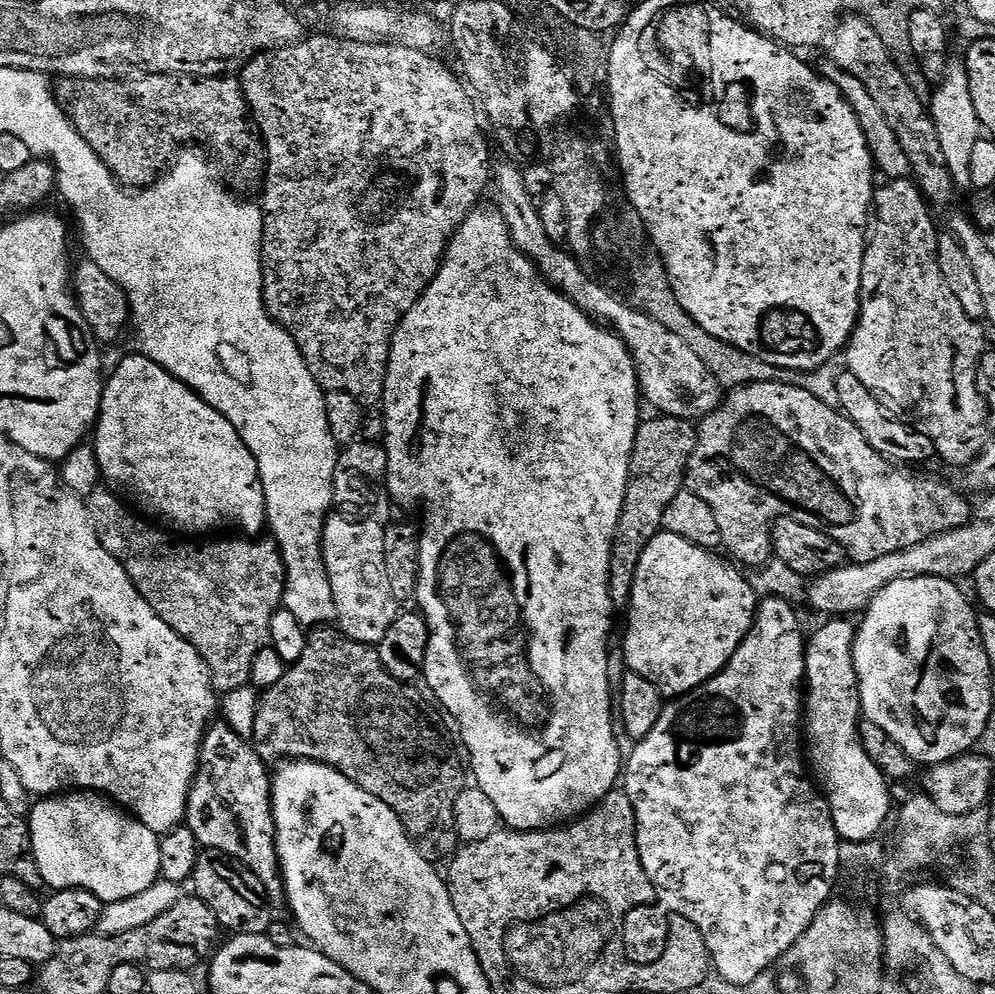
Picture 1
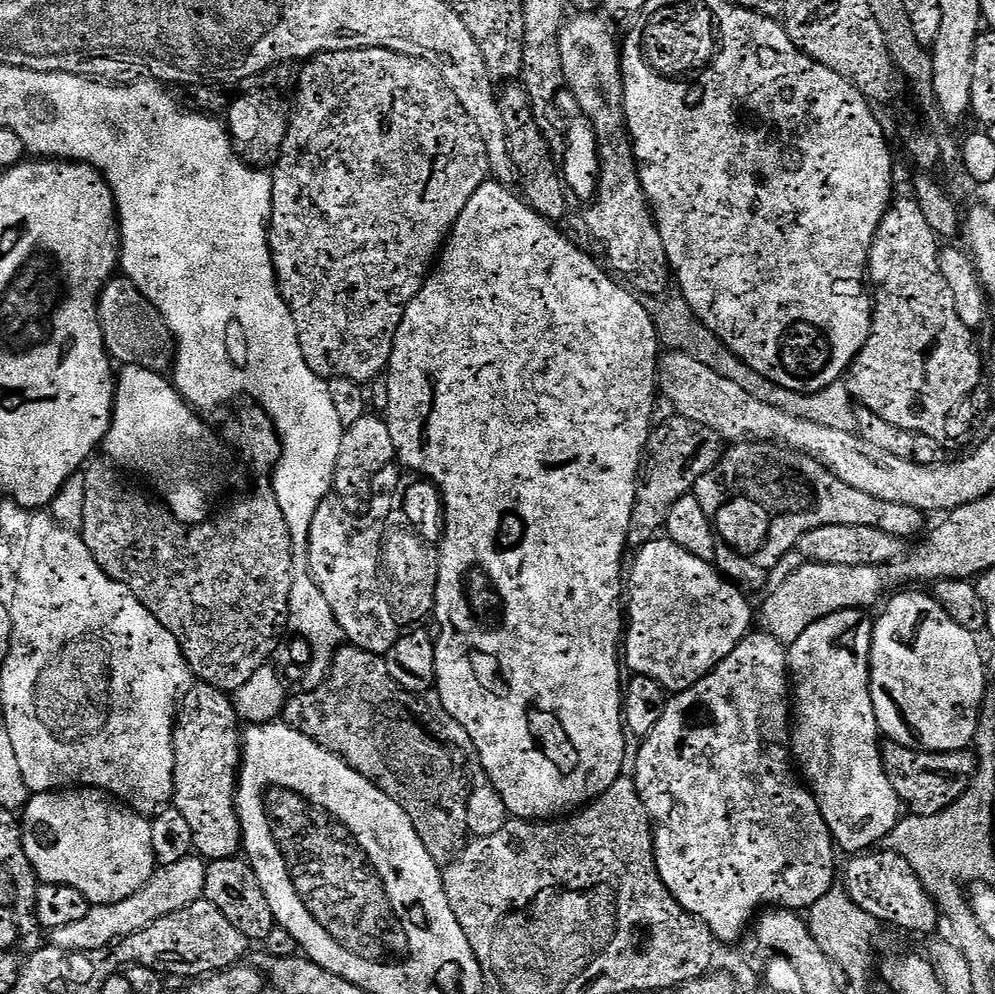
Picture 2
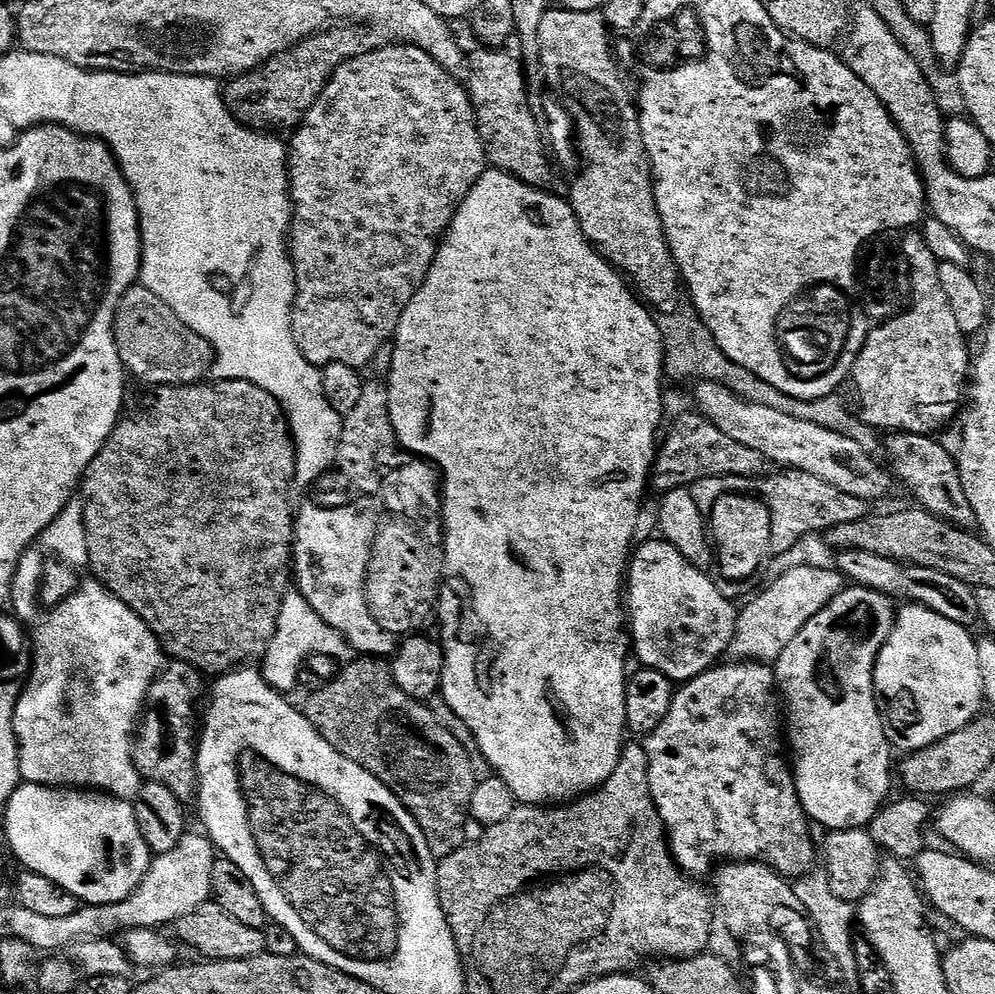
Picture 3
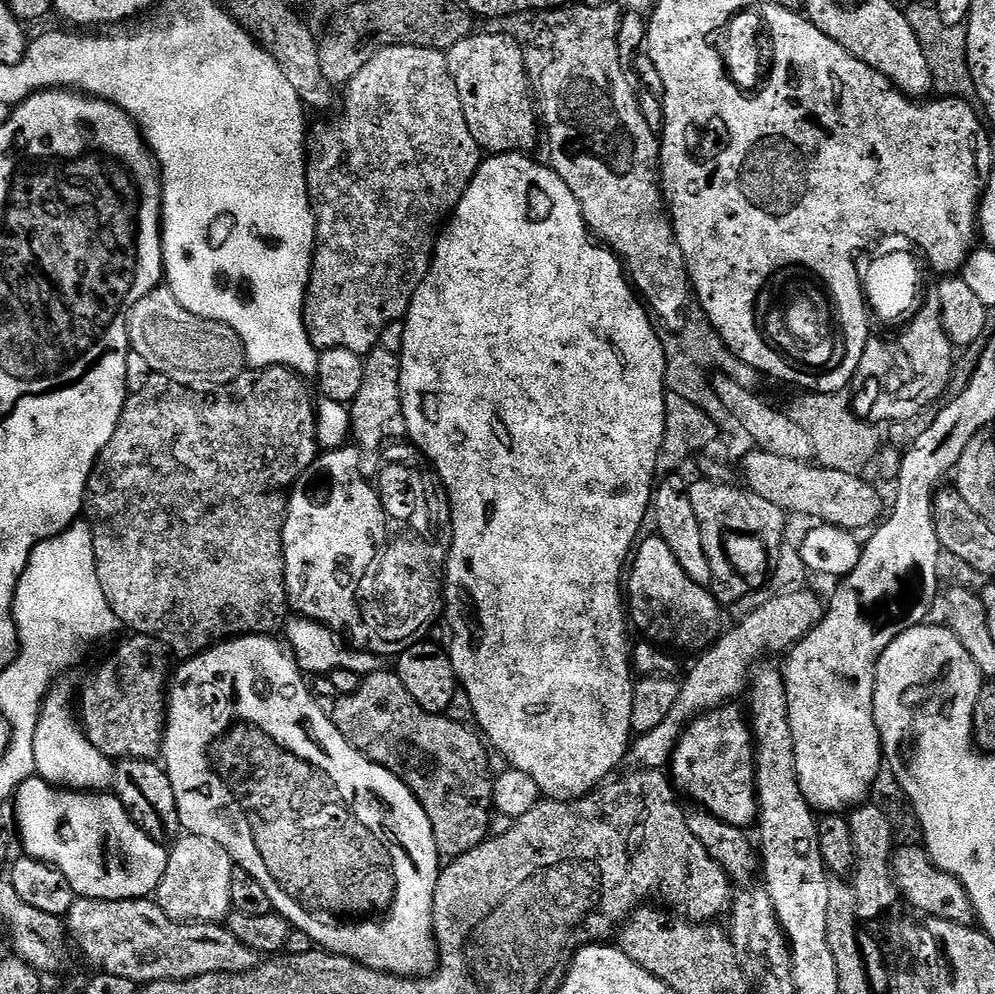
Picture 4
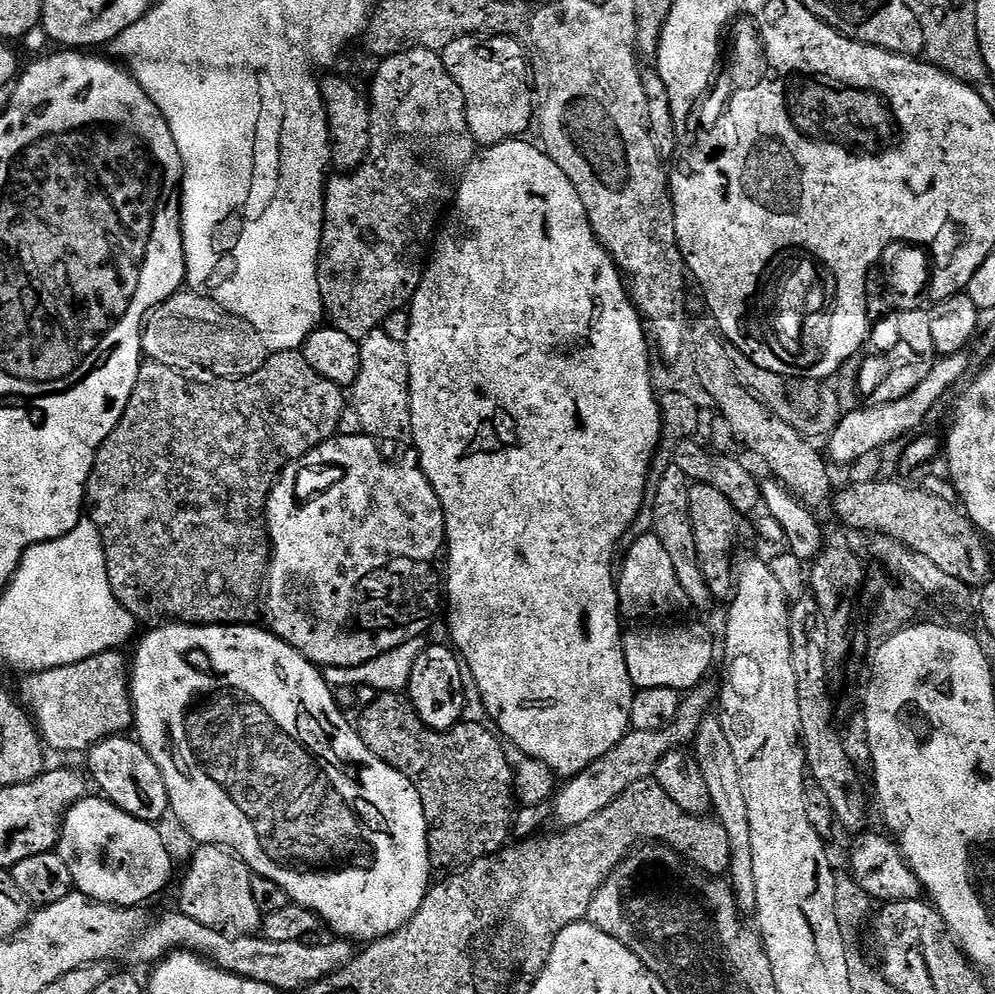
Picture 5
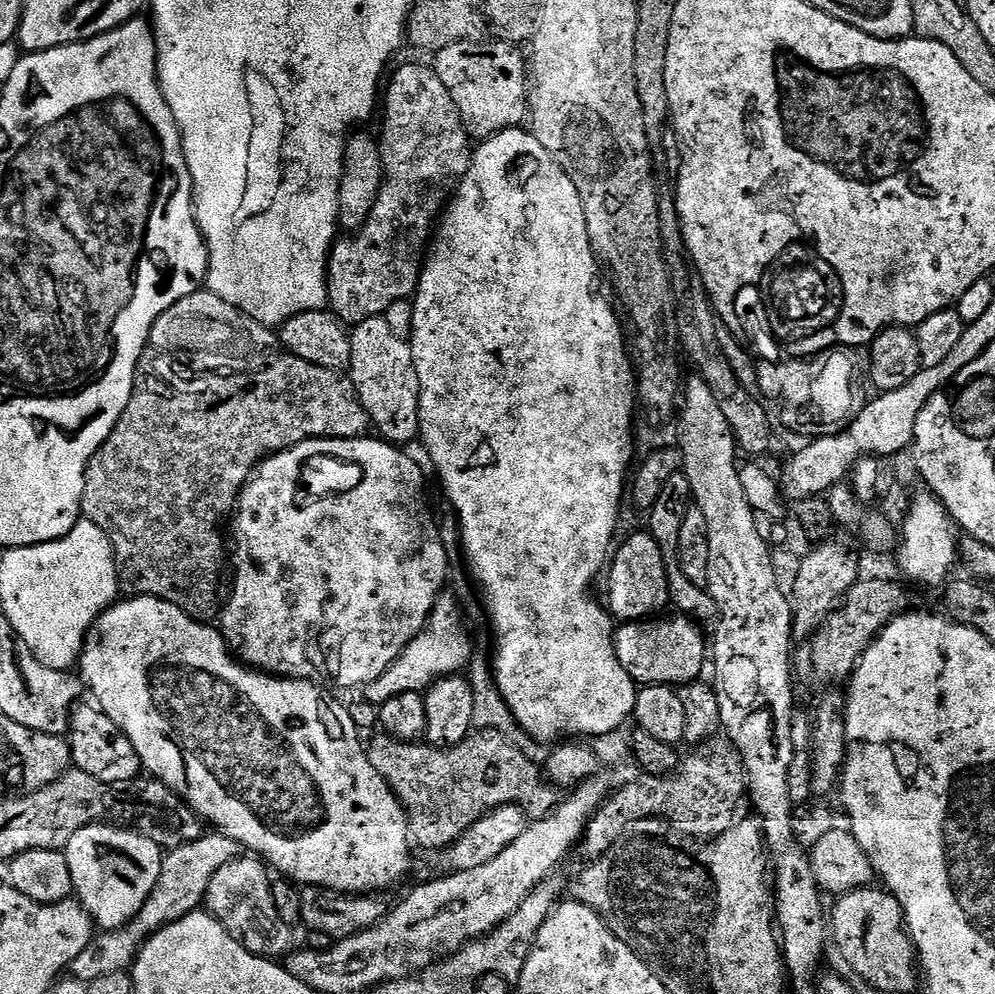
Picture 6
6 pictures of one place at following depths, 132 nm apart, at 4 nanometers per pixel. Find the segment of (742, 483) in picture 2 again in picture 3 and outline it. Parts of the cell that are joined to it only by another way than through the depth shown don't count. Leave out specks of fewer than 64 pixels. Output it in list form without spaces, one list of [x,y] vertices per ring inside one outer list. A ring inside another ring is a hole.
[[[776,470],[773,476],[768,475],[764,474],[759,478],[753,479],[747,485],[746,492],[750,496],[755,496],[769,508],[770,521],[773,523],[773,526],[770,527],[769,557],[786,554],[786,550],[790,550],[790,546],[801,543],[805,538],[808,538],[804,536],[810,535],[811,532],[824,534],[834,526],[845,524],[846,522],[858,522],[858,518],[869,515],[869,501],[858,498],[854,494],[846,494],[842,490],[838,490],[834,486],[822,482],[822,478],[818,478],[814,474],[791,470]]]

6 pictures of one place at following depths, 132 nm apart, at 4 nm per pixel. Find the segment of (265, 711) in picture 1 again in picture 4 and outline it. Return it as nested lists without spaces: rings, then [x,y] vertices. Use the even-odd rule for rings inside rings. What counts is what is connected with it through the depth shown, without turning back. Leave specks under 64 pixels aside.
[[[395,671],[370,673],[359,682],[356,692],[330,708],[332,722],[362,755],[400,777],[414,793],[430,818],[441,857],[461,856],[489,839],[494,772],[488,769],[485,741],[467,724],[422,710]]]

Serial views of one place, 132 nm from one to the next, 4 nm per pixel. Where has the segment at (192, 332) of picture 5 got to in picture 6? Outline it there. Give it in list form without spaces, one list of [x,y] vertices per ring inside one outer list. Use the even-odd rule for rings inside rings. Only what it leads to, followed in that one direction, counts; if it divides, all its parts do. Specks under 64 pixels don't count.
[[[201,290],[174,302],[170,310],[156,319],[150,344],[153,349],[156,347],[160,351],[157,353],[169,357],[185,356],[194,367],[200,368],[196,370],[208,374],[220,374],[225,370],[248,374],[265,367],[277,355],[278,336],[269,325],[245,316],[240,309],[214,293]]]

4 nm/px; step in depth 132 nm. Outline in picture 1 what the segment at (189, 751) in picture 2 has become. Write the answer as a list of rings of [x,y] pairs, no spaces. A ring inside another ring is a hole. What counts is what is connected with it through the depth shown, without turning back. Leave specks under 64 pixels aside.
[[[223,722],[205,732],[200,747],[200,763],[200,771],[192,779],[188,795],[186,826],[194,830],[194,838],[198,838],[201,849],[230,854],[230,858],[245,864],[262,882],[268,903],[283,905],[286,897],[280,859],[276,853],[269,765],[245,737],[239,736]]]

